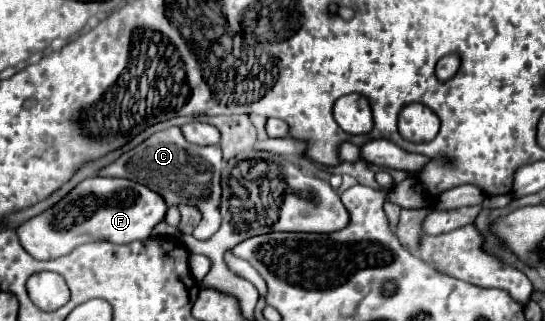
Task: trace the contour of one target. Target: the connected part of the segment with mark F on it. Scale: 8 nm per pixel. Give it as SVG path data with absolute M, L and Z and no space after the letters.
M91 177L73 187L59 203L47 211L31 217L17 227L23 249L41 261L57 259L71 253L83 243L109 241L117 245L149 239L153 227L165 219L167 205L161 195L153 193L141 183L129 179Z

